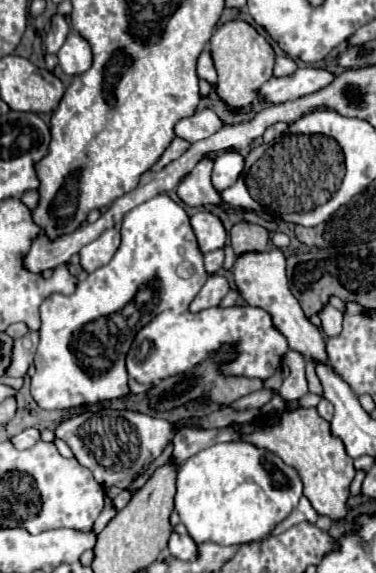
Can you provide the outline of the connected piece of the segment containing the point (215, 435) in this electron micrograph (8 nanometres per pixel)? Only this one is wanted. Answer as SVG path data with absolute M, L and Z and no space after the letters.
M181 428L173 438L173 458L177 464L183 464L187 458L197 454L203 448L209 448L219 442L239 440L239 434L231 428L219 430L199 430L199 428Z

